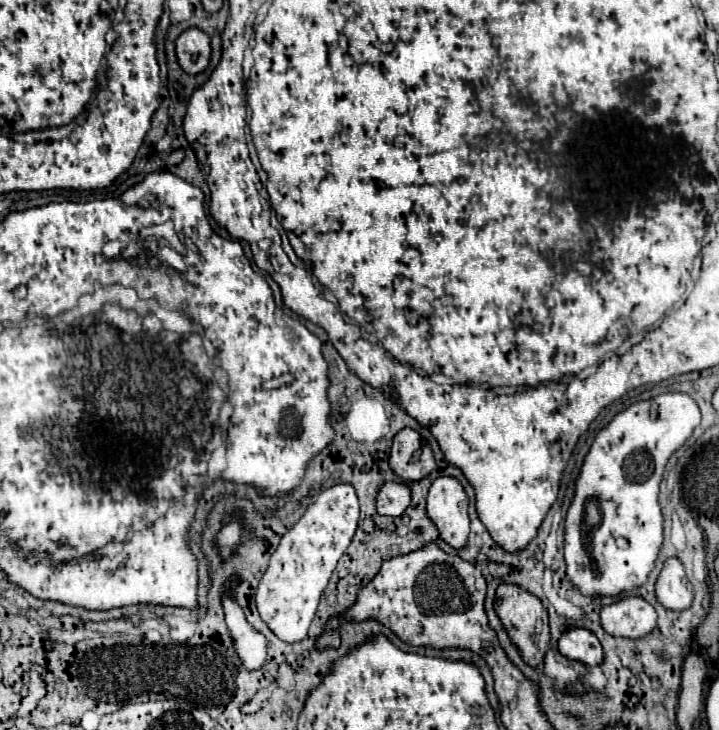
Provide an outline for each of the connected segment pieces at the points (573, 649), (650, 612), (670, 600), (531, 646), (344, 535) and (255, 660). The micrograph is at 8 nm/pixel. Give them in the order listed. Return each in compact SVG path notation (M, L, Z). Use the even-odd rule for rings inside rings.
M573 628L565 632L559 638L559 652L585 666L599 666L603 662L603 648L597 636L585 628Z
M633 596L601 608L601 626L611 636L637 640L653 632L657 626L657 612L647 600Z
M669 558L659 574L657 586L657 600L667 608L667 610L687 610L693 604L693 586L685 576L683 564L677 558Z
M499 584L497 588L497 596L495 596L495 612L501 620L501 624L505 626L511 642L517 646L517 650L521 652L521 658L531 666L537 668L549 646L551 646L551 636L549 636L549 620L547 620L547 612L541 606L541 600L533 594L529 594L527 590L515 586L515 584Z
M335 484L325 488L317 500L305 510L301 520L289 528L277 550L271 554L269 566L257 586L257 610L271 632L283 642L303 640L315 616L321 594L335 570L339 558L345 554L359 520L359 502L351 484ZM277 560L287 560L277 570Z
M229 596L223 598L223 610L237 656L247 670L259 670L267 658L265 636L247 622L241 606L237 606L237 602L233 602Z

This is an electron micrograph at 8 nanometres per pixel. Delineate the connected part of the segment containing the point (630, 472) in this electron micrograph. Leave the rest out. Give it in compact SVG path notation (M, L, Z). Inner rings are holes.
M667 392L653 400L631 404L619 412L607 428L603 428L589 454L585 456L581 474L575 484L575 498L565 520L565 564L567 580L583 596L619 596L647 582L655 568L655 560L663 546L663 516L659 508L659 484L671 454L685 444L701 422L701 412L689 394Z

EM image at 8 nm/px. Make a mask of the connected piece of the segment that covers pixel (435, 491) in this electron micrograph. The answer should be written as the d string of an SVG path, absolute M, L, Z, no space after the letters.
M439 476L427 496L427 516L439 530L439 536L455 550L467 544L469 514L467 494L463 486L451 476Z

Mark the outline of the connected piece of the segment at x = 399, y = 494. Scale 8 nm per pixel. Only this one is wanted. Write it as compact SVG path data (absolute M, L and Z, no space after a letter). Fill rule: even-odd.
M387 482L377 496L377 512L385 516L401 516L411 502L411 488L405 482Z

